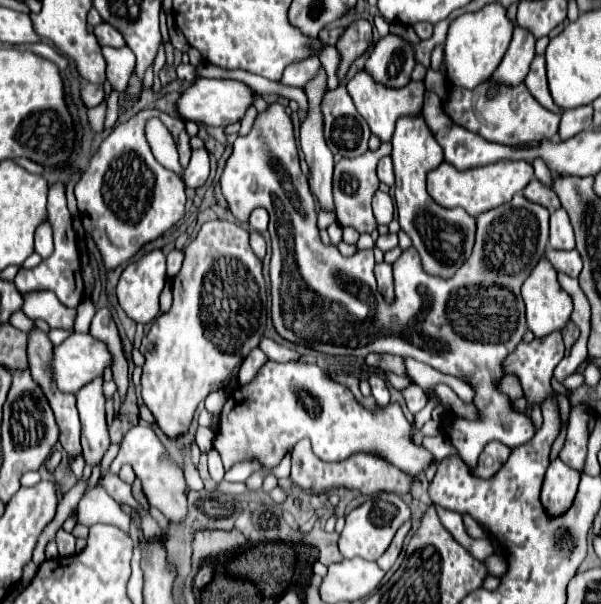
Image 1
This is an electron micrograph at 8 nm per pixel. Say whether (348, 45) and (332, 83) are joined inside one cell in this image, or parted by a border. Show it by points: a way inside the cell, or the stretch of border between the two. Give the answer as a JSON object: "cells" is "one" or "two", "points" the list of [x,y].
{"cells":"two","points":[[337,47],[341,55],[341,63],[337,73],[338,78],[340,80]]}

